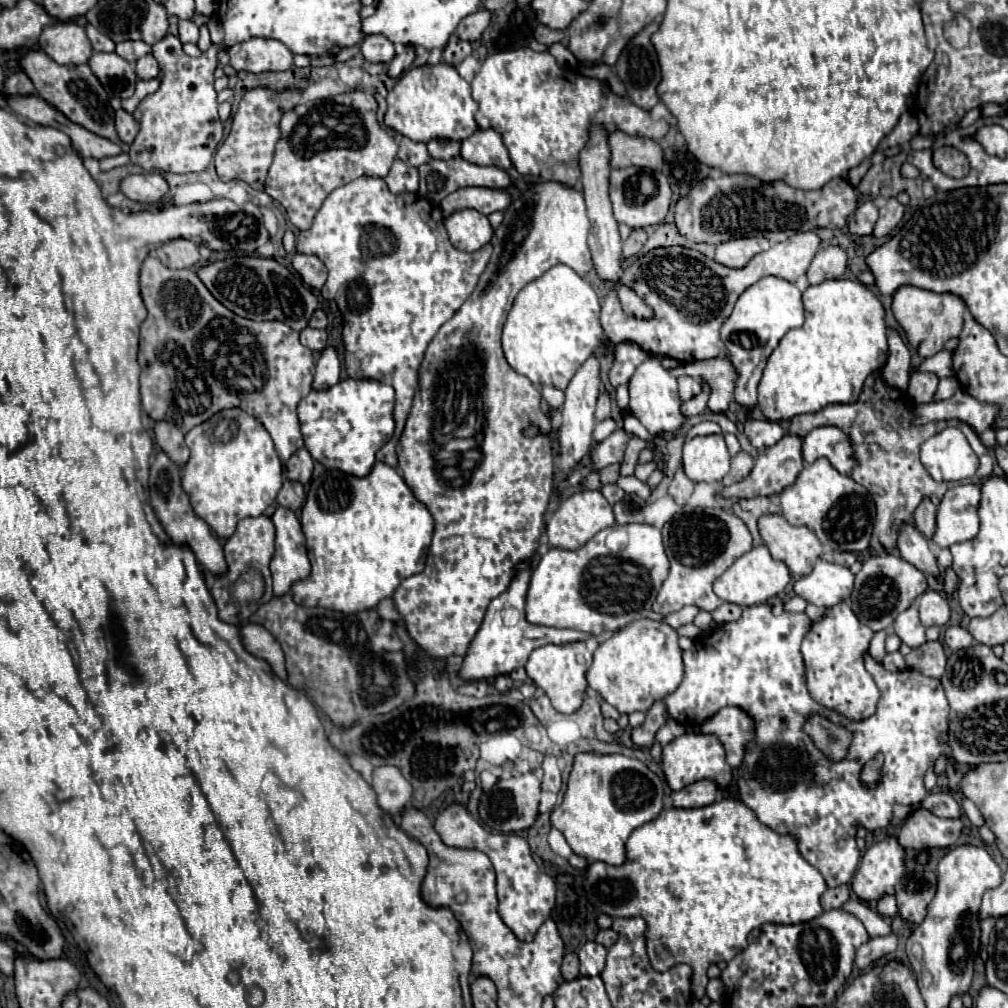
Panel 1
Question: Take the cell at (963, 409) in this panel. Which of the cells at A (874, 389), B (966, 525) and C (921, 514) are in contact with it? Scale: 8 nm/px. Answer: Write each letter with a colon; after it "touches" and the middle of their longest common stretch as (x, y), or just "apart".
A: touches (944, 419)
B: apart
C: apart

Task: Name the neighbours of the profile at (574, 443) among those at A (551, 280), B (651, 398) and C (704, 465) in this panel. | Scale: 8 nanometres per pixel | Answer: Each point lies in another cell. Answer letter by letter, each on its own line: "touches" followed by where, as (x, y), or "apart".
A: touches (578, 368)
B: apart
C: apart

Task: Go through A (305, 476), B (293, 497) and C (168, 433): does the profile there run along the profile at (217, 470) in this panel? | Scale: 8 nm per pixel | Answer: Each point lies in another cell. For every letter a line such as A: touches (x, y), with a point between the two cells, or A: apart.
A: touches (283, 469)
B: touches (279, 490)
C: touches (187, 448)

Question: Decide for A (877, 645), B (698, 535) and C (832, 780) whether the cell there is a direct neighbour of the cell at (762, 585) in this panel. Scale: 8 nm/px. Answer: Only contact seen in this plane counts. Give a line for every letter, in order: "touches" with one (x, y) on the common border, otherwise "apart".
A: apart
B: touches (725, 570)
C: touches (756, 604)

